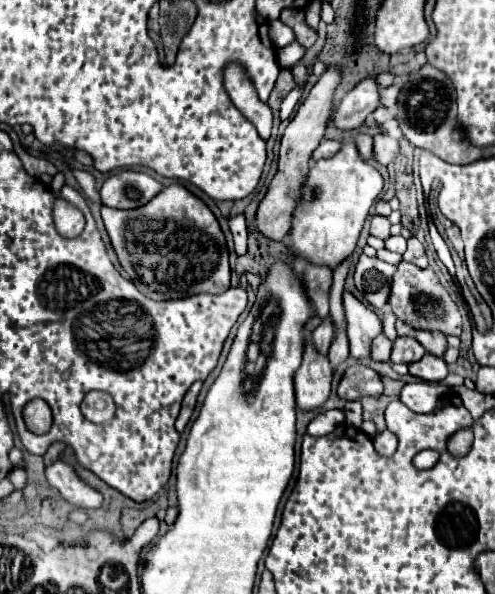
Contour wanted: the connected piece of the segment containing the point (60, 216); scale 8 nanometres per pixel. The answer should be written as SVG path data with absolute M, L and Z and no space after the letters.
M58 198L54 206L54 224L62 236L74 238L84 230L84 216L78 208Z

